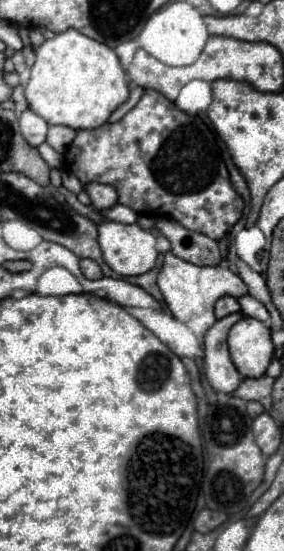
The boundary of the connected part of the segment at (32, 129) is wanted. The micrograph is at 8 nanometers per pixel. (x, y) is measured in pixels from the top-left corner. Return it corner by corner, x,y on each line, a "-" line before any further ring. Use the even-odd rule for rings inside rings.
26,109
22,115
20,115
20,131
24,135
24,139
32,145
32,147
38,147
40,143
46,141
46,133
48,133
48,123
36,115
34,111

